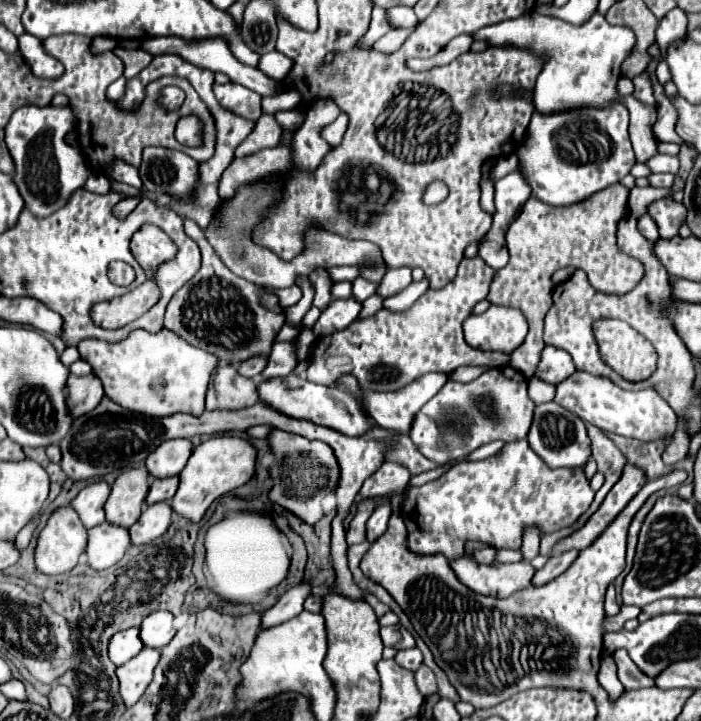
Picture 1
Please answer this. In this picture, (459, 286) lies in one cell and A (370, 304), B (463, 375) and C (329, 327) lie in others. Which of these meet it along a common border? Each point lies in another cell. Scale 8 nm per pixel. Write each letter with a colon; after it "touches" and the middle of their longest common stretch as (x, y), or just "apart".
A: touches (371, 315)
B: touches (467, 366)
C: touches (337, 331)

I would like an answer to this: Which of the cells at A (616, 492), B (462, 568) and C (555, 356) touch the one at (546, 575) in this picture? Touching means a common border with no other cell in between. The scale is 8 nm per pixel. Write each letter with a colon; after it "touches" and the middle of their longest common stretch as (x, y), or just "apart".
A: touches (566, 551)
B: touches (531, 577)
C: apart

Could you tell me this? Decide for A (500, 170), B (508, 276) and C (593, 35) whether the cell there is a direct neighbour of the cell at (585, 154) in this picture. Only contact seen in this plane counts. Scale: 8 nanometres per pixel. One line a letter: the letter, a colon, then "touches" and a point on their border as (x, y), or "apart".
A: touches (518, 160)
B: touches (575, 203)
C: touches (599, 108)

